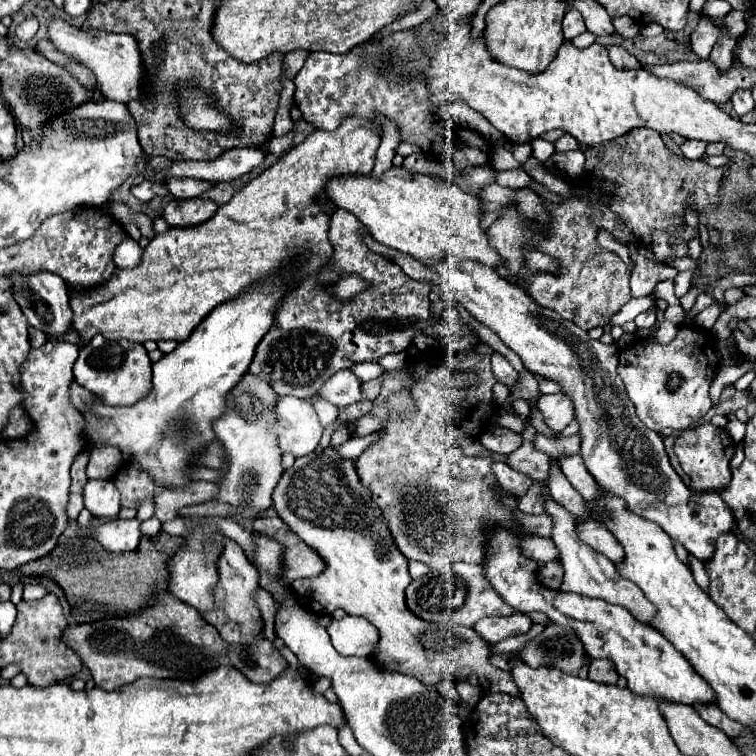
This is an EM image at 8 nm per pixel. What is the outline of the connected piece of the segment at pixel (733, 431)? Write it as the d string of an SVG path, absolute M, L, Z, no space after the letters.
M732 417L732 419L728 421L728 425L726 425L726 431L728 431L728 435L730 435L736 443L740 443L740 441L744 439L746 425L744 425L744 423L740 423L736 417Z

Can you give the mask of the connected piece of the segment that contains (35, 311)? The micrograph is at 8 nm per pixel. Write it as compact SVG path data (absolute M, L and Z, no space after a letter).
M36 271L32 275L28 273L10 273L8 279L12 279L14 289L14 301L20 305L22 313L26 315L28 323L48 335L62 335L70 329L70 303L68 303L68 285L62 277L48 273L48 271Z

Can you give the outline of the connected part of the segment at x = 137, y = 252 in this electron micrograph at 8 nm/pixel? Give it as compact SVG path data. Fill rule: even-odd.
M126 237L116 249L114 249L114 263L116 267L120 269L130 269L130 267L136 267L140 263L140 257L142 257L142 247Z

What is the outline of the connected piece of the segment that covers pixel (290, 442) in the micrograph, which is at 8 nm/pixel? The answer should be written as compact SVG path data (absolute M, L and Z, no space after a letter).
M280 397L276 413L278 421L274 423L274 429L278 431L278 443L284 453L302 457L318 447L322 425L310 401Z

